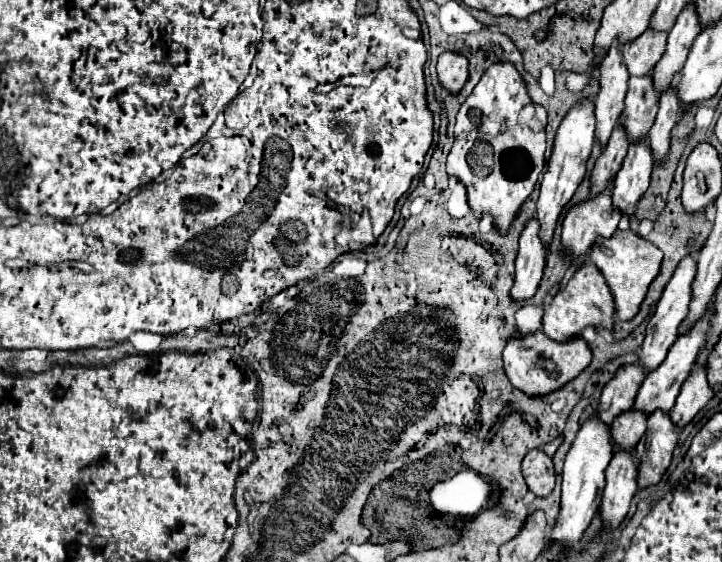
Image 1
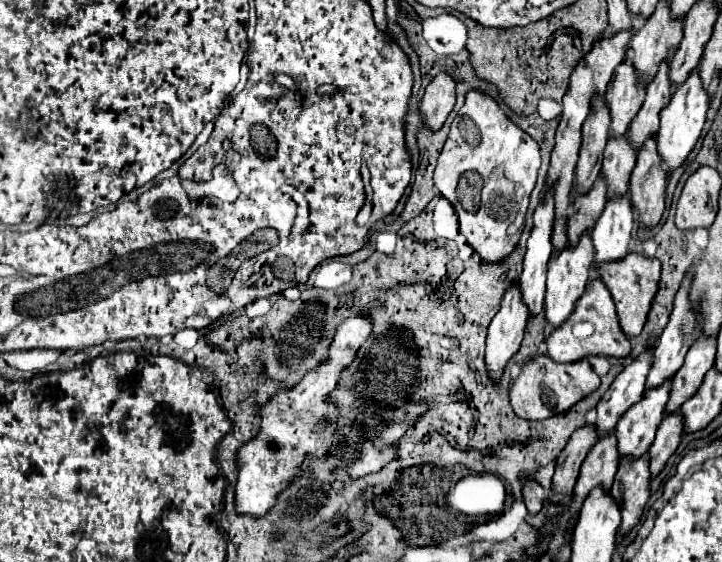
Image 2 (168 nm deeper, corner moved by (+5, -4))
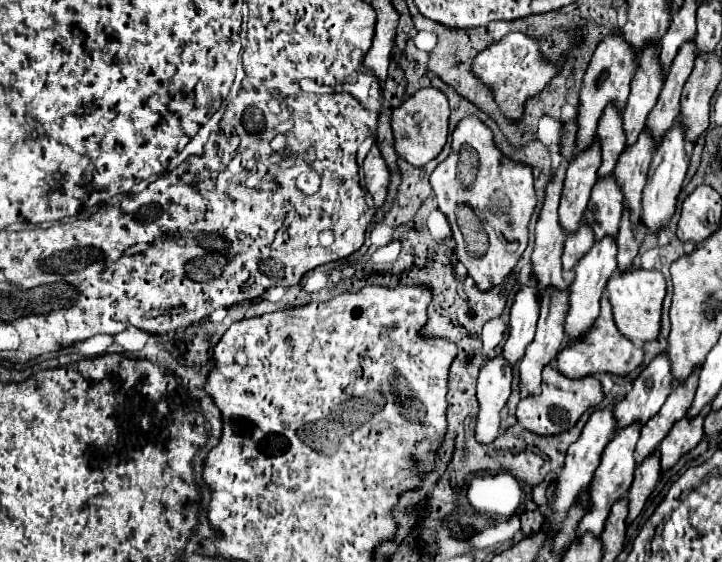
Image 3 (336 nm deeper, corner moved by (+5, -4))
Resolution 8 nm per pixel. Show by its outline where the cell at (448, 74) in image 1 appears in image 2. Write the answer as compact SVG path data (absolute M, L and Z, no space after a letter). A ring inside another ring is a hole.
M439 73L427 87L425 95L419 103L419 113L423 117L423 125L429 131L439 131L447 119L447 115L453 111L455 105L455 79Z

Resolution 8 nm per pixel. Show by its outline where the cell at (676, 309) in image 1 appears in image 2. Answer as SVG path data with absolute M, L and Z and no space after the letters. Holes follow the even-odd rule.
M653 347L645 349L645 353L641 353L635 363L625 367L615 377L607 393L597 403L597 419L593 423L597 425L597 437L605 437L605 433L615 433L621 413L625 413L631 405L641 401L651 361L653 361Z

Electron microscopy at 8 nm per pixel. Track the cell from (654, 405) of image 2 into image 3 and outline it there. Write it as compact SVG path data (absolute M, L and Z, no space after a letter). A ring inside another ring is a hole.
M631 423L627 427L623 427L621 431L617 431L617 435L613 437L613 441L605 447L603 457L601 457L601 465L597 467L597 473L593 477L593 485L591 485L591 501L593 501L593 509L581 519L581 525L577 529L577 537L585 531L591 533L601 533L605 519L609 515L609 505L613 505L613 501L617 501L617 497L621 497L621 493L629 491L629 485L633 483L633 471L637 467L635 463L635 447L639 441L639 431L641 423Z

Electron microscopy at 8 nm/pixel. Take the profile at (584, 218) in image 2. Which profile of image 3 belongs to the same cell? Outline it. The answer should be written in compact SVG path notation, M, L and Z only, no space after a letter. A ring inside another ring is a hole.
M581 221L579 229L567 235L565 251L563 251L563 269L571 271L575 263L593 247L593 243L595 243L593 229L585 221Z

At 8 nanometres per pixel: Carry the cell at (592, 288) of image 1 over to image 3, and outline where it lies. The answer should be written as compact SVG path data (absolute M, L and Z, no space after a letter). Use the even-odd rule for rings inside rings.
M607 295L601 297L601 313L595 319L595 323L591 325L591 329L579 337L577 341L571 341L569 345L565 345L557 357L555 357L555 365L557 369L565 375L565 377L573 377L573 379L581 379L587 375L595 375L595 373L617 373L617 375L627 375L631 373L637 365L641 365L643 361L643 349L635 347L627 337L623 337L613 321L613 311L611 311L611 303L607 299Z

